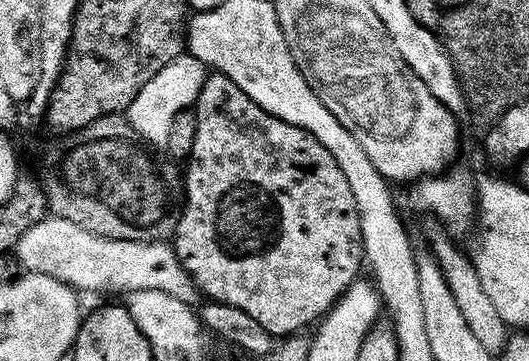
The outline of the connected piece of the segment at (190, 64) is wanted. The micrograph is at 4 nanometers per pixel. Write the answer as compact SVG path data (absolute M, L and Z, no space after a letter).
M182 54L167 62L167 66L163 66L163 70L159 70L159 74L155 74L155 78L151 78L151 82L147 82L147 86L143 86L139 94L135 94L127 109L127 119L142 141L150 145L165 145L171 118L175 118L175 114L179 114L184 108L196 105L206 75L205 65L200 64L194 56Z

